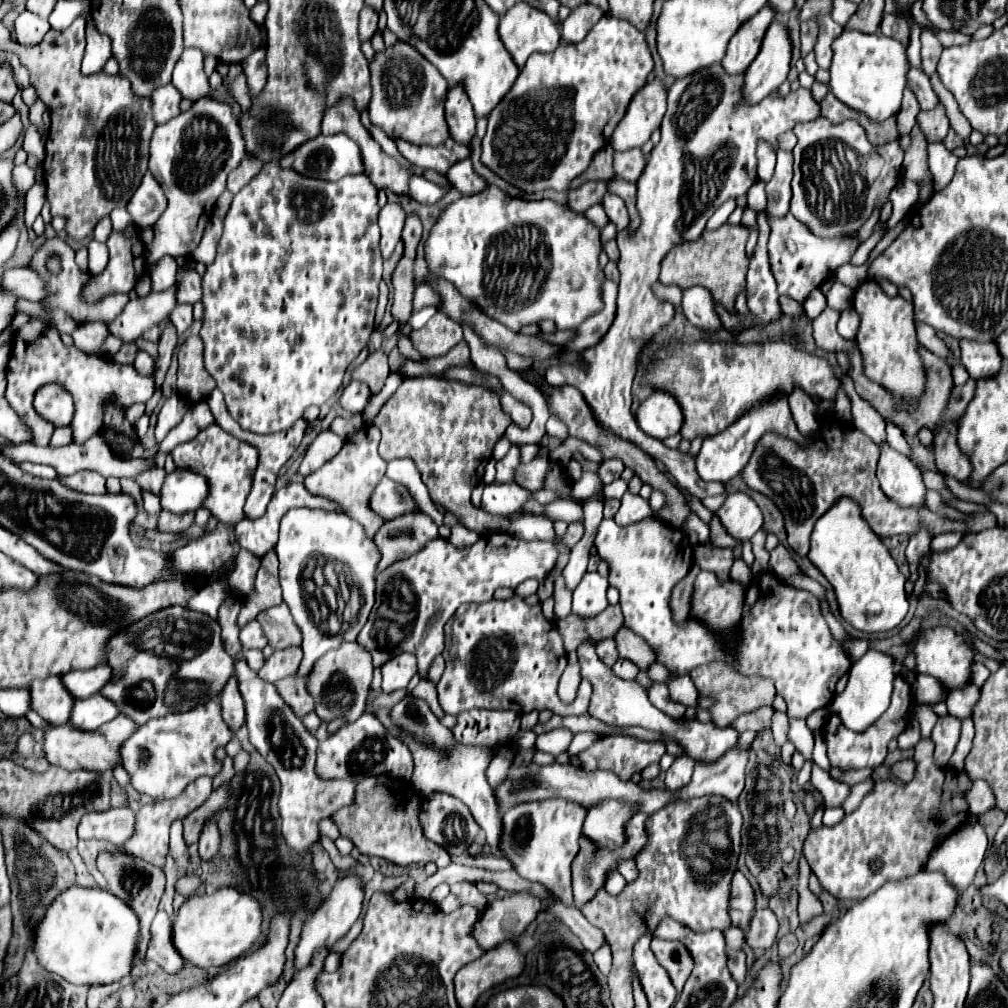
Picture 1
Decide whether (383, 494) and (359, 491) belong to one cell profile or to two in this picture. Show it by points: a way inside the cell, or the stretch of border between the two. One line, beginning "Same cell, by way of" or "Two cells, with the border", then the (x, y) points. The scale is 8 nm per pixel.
Two cells, with the border (386, 477), (377, 484), (377, 487), (374, 487), (369, 500), (370, 509), (375, 514), (378, 514), (378, 517), (386, 521)

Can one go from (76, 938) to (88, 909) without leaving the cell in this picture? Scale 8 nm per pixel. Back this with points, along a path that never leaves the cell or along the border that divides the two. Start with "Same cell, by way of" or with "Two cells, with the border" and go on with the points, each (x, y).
Same cell, by way of (83, 924)

